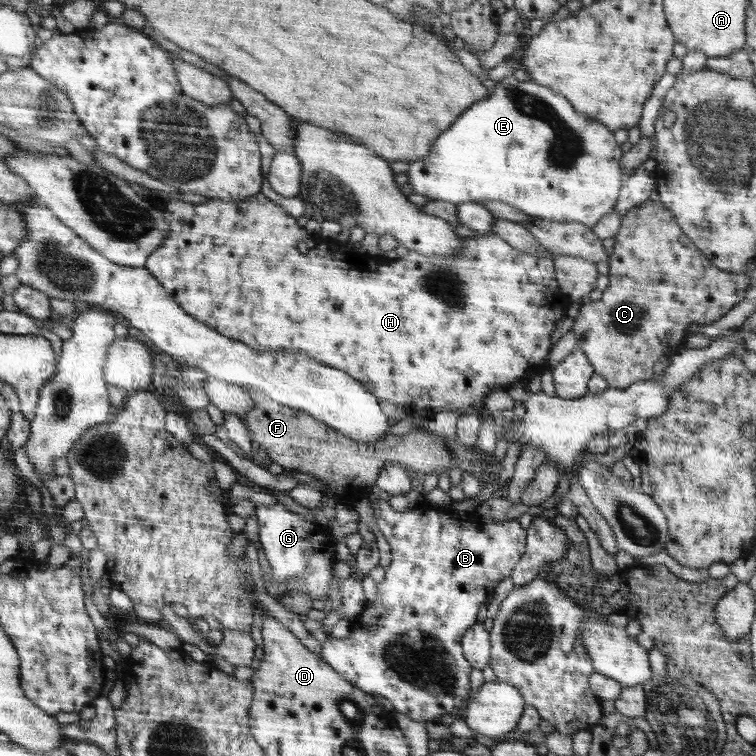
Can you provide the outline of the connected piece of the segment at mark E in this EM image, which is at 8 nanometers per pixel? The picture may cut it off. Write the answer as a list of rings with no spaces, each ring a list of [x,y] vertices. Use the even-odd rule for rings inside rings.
[[[514,75],[501,79],[496,83],[495,89],[489,96],[474,103],[472,108],[468,108],[468,112],[464,112],[464,116],[460,116],[460,120],[456,124],[452,124],[452,128],[448,132],[444,132],[444,136],[440,136],[440,140],[436,140],[436,148],[434,148],[434,158],[430,154],[430,158],[411,162],[407,170],[408,184],[412,186],[412,190],[416,194],[422,194],[431,199],[445,200],[454,204],[467,202],[480,202],[486,200],[501,200],[506,204],[519,208],[522,212],[530,216],[540,217],[558,222],[581,222],[594,228],[603,216],[612,212],[618,192],[620,192],[620,180],[622,180],[621,169],[622,150],[614,140],[614,134],[607,125],[600,121],[592,120],[592,117],[576,112],[575,107],[568,102],[562,94],[554,92],[548,85],[538,84],[535,81],[520,82]]]

